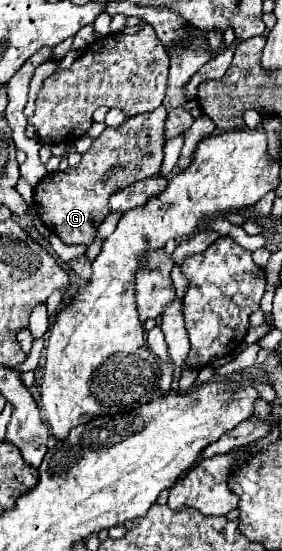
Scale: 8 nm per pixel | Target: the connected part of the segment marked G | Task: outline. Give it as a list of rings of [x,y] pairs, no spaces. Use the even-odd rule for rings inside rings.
[[[158,107],[152,113],[136,115],[124,121],[118,129],[104,129],[92,147],[82,155],[82,161],[74,169],[48,173],[34,189],[34,205],[44,225],[56,233],[64,243],[90,245],[94,241],[96,227],[110,213],[108,199],[118,187],[126,187],[138,179],[152,177],[160,171],[164,159],[164,121],[166,109]],[[116,169],[112,177],[104,179],[104,173]]]

